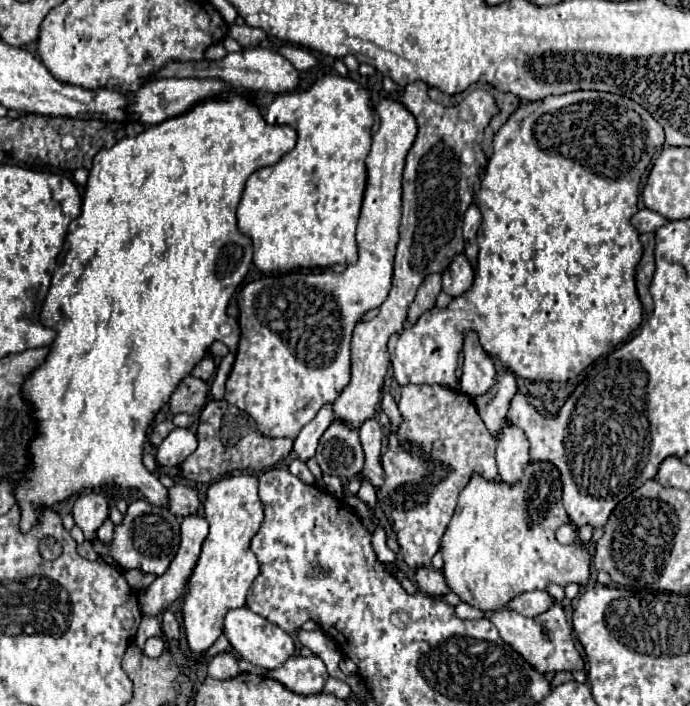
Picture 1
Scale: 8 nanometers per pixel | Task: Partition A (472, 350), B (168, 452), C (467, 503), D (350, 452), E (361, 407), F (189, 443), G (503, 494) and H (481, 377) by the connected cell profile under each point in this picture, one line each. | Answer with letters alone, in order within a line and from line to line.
A H
B F
C G
D
E

